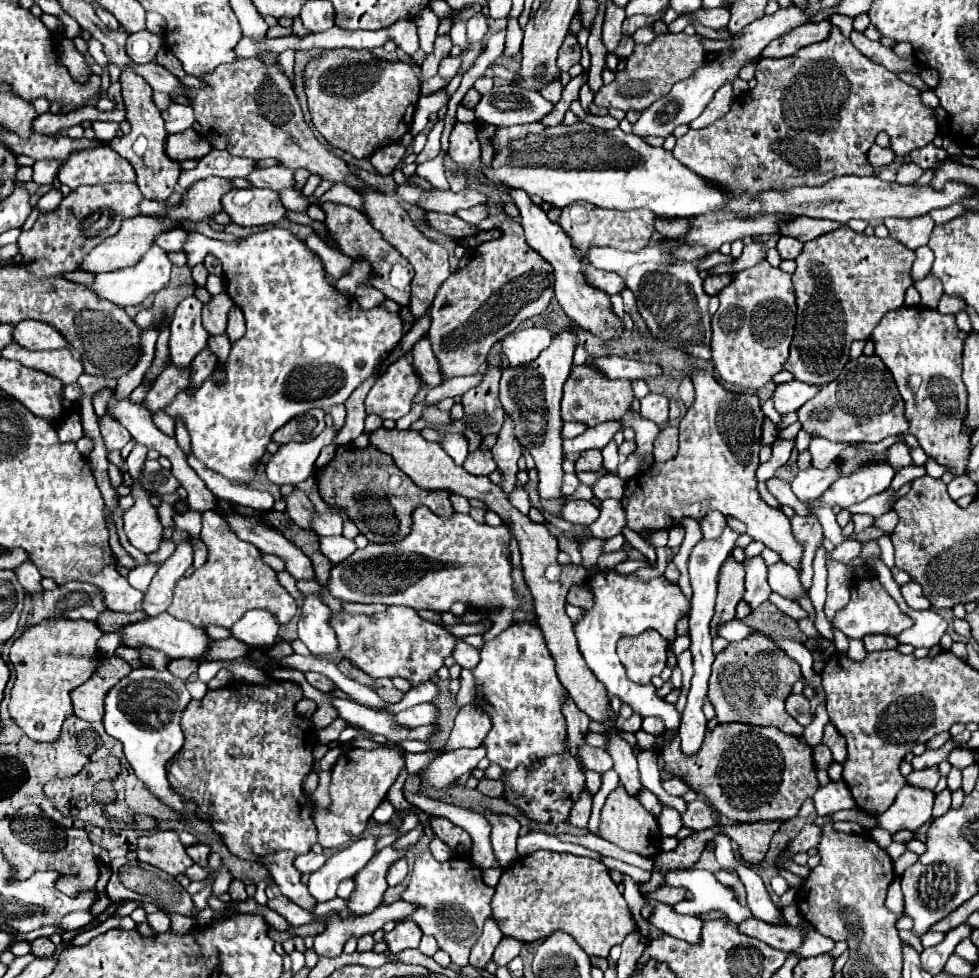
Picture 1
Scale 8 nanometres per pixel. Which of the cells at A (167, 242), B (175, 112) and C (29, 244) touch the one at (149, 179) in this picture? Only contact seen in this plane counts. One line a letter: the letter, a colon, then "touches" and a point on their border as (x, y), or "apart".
A: apart
B: touches (164, 122)
C: touches (139, 189)

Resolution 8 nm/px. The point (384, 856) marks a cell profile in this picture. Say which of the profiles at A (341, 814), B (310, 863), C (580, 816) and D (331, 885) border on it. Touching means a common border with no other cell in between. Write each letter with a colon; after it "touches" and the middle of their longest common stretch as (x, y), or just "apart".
A: apart
B: apart
C: apart
D: touches (366, 864)

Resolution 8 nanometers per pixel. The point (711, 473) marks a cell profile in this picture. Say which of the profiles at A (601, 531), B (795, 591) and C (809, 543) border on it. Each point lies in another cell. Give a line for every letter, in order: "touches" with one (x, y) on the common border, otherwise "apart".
A: touches (625, 513)
B: touches (789, 564)
C: touches (798, 543)

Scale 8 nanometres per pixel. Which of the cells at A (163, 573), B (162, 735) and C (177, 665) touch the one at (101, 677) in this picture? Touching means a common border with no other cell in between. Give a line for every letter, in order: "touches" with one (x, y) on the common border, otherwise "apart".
A: apart
B: touches (109, 691)
C: apart

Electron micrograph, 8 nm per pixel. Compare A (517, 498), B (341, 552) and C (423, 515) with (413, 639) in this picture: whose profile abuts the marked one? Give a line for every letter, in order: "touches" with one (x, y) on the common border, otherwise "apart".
A: apart
B: apart
C: touches (403, 606)

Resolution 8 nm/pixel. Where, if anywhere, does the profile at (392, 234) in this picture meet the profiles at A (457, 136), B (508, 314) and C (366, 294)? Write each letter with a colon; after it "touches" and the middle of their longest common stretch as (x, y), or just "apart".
A: apart
B: touches (438, 290)
C: apart

